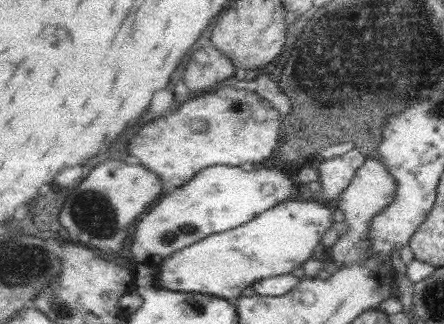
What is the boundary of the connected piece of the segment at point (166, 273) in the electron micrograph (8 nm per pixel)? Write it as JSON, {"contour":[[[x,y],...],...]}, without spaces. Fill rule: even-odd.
{"contour":[[[287,199],[239,227],[208,235],[174,251],[156,266],[157,283],[169,291],[205,293],[234,301],[243,288],[267,277],[287,275],[310,259],[321,235],[331,228],[331,214],[332,208],[325,203]]]}

